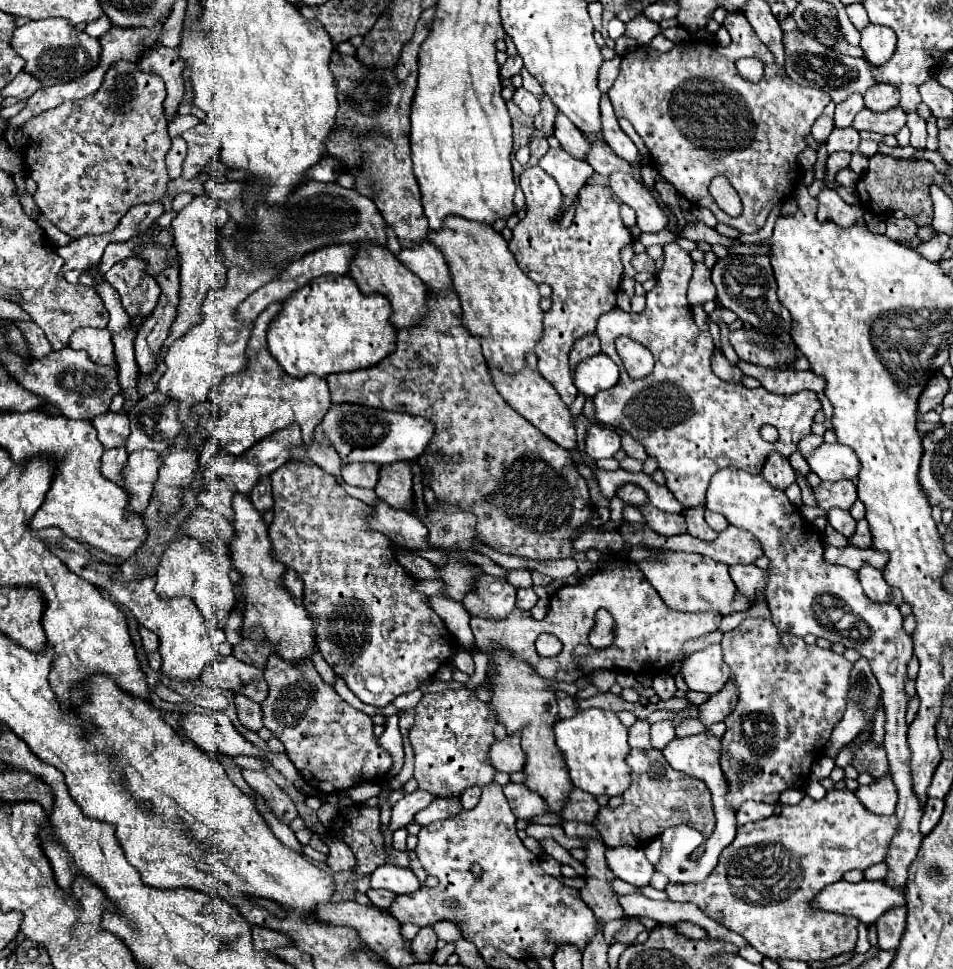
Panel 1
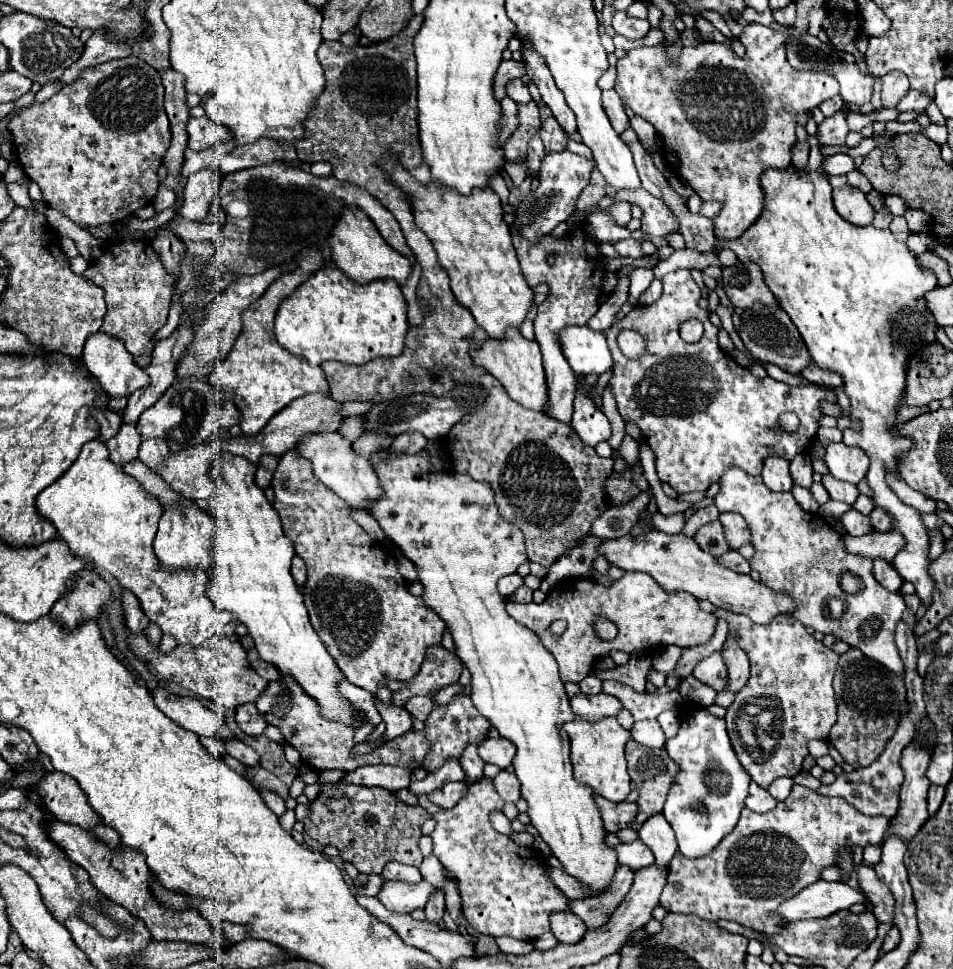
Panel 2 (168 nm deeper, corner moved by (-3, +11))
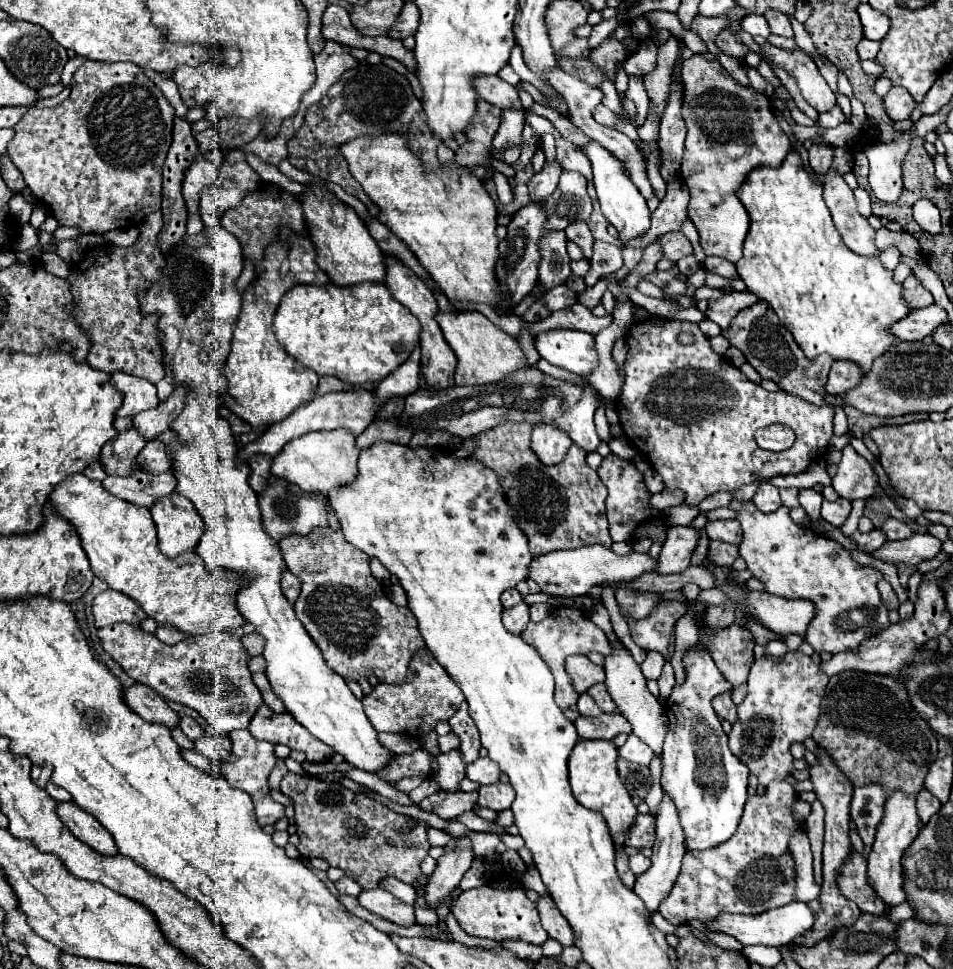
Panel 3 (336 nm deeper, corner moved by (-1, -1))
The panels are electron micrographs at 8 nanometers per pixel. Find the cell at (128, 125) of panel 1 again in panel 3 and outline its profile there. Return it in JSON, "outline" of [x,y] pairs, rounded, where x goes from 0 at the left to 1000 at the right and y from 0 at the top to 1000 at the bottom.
{"outline":[[[91,62],[77,78],[77,89],[75,89],[75,97],[60,109],[56,111],[30,111],[28,118],[16,128],[16,142],[9,147],[7,151],[7,161],[12,163],[12,167],[22,175],[28,194],[37,200],[37,204],[51,213],[54,221],[60,225],[60,229],[64,233],[75,233],[75,235],[83,235],[85,239],[104,239],[110,241],[114,237],[123,237],[123,235],[146,235],[148,229],[161,221],[161,217],[169,215],[169,173],[175,161],[175,155],[179,151],[179,134],[182,134],[182,122],[184,122],[184,114],[179,111],[179,107],[175,105],[175,101],[169,97],[169,93],[150,76],[150,72],[146,68],[142,68],[140,64],[100,64],[100,62]]]}

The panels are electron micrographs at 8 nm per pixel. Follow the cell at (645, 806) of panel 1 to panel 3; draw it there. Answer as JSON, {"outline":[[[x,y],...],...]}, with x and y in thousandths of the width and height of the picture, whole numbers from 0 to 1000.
{"outline":[[[650,782],[647,784],[647,795],[650,795],[650,803],[658,811],[658,815],[662,819],[671,819],[673,826],[677,826],[677,821],[683,815],[681,791],[673,791],[673,788],[660,786],[656,782]]]}

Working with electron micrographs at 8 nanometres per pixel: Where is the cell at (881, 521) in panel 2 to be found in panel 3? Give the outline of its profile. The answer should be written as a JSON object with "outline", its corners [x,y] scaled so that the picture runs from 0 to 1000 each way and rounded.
{"outline":[[[931,535],[924,543],[924,549],[933,555],[933,557],[948,557],[948,555],[954,555],[958,549],[956,545],[950,541],[950,539],[943,539],[939,535]]]}

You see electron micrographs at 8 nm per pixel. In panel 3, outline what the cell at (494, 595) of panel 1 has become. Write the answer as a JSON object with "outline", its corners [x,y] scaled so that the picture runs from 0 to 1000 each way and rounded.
{"outline":[[[540,607],[530,609],[530,611],[528,611],[528,615],[526,615],[526,623],[528,623],[530,627],[536,627],[536,625],[545,623],[547,619],[549,619],[549,617],[547,617],[547,613],[545,613]]]}

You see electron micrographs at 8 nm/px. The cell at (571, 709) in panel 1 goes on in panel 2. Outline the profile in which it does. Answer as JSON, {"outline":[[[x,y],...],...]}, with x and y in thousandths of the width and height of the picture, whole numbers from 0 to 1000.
{"outline":[[[631,714],[624,718],[614,718],[614,716],[601,718],[599,731],[601,731],[603,739],[608,739],[616,745],[626,745],[626,743],[637,741],[637,739],[647,739],[654,729],[650,727],[650,722]]]}

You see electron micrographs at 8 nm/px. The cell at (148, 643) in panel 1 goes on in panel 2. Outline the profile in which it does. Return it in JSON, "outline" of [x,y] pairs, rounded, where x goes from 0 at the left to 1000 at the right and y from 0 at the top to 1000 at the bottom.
{"outline":[[[127,609],[127,623],[129,623],[129,634],[131,634],[131,644],[137,652],[150,652],[152,646],[156,644],[156,638],[150,634],[146,619],[135,611]]]}

